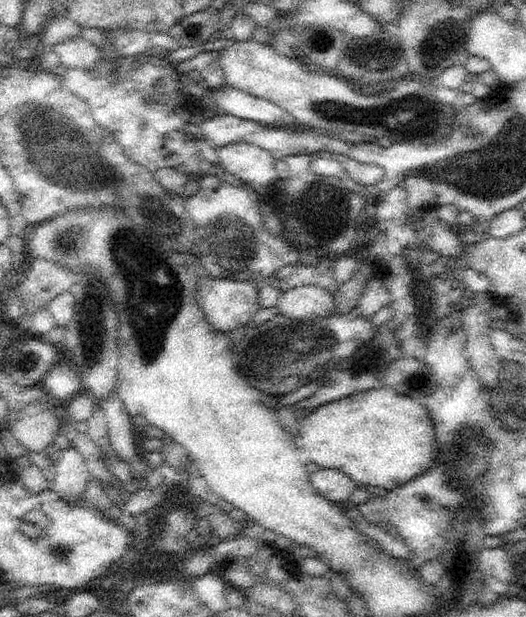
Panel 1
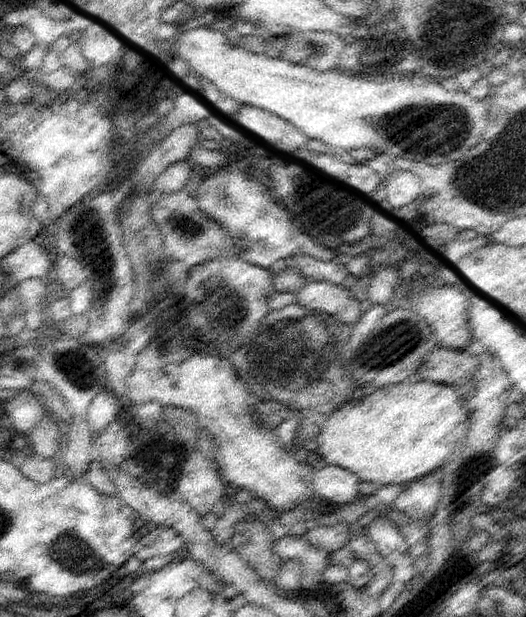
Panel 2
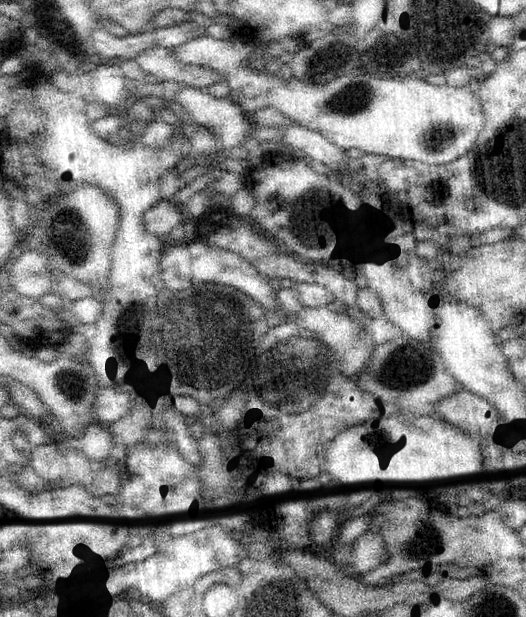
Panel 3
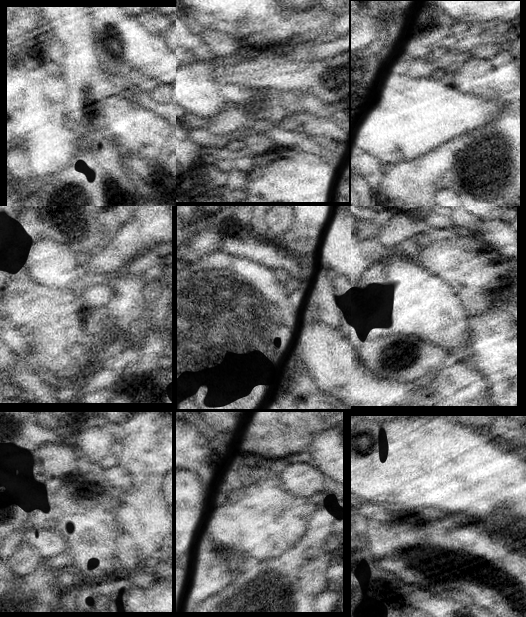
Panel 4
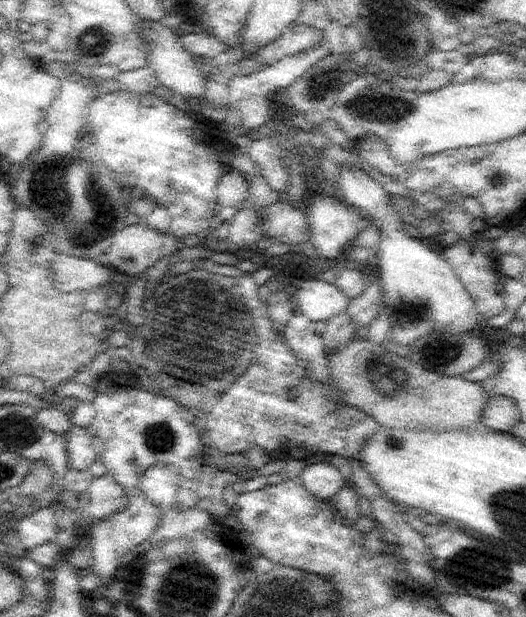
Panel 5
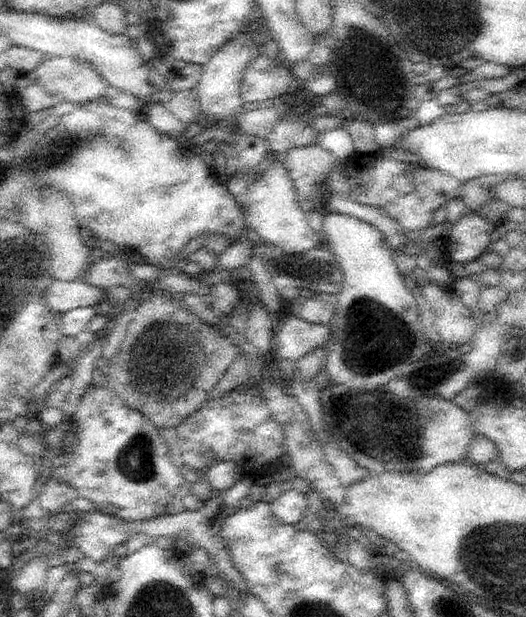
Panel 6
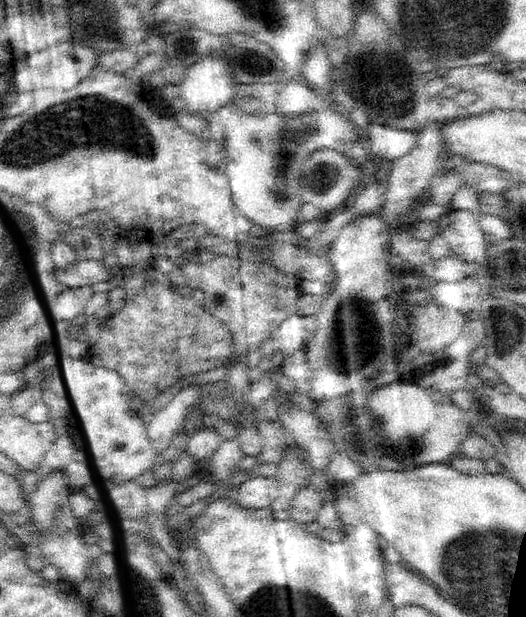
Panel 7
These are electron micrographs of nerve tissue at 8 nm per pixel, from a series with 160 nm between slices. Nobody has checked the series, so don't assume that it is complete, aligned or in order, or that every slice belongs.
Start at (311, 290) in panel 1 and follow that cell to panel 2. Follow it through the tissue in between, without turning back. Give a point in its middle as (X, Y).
(327, 298)

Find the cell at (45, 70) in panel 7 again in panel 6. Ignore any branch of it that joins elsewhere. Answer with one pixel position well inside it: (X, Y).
(70, 80)

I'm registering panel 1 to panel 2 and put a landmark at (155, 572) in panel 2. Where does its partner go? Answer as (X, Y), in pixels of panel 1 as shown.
(149, 569)

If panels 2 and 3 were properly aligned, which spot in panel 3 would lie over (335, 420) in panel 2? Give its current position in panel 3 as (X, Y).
(338, 438)

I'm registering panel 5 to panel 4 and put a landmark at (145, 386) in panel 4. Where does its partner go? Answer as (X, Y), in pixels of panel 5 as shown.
(130, 391)

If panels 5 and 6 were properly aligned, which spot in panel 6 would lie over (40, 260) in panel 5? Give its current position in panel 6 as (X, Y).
(14, 284)

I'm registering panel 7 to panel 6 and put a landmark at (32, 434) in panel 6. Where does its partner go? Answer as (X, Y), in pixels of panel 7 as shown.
(33, 406)

